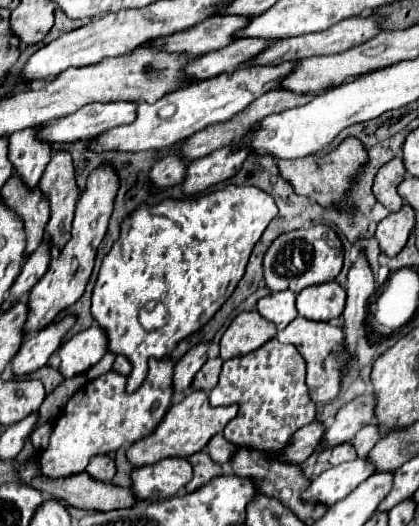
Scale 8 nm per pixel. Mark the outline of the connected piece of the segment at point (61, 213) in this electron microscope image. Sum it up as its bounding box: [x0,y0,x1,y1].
[38,151,80,257]

